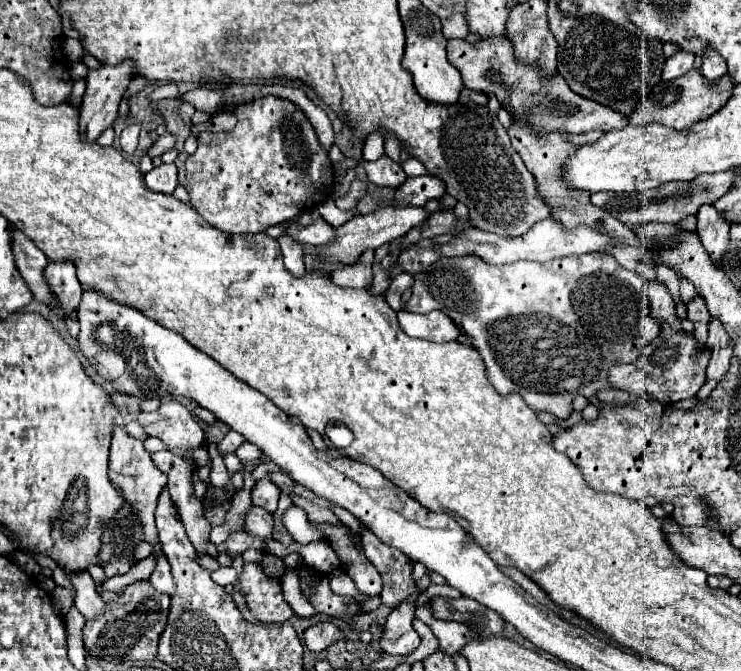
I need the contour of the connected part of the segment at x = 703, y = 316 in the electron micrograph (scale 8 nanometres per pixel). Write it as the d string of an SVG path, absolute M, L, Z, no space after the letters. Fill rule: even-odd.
M695 295L687 303L687 317L691 321L709 321L709 311L705 311L705 303L701 303L701 295Z

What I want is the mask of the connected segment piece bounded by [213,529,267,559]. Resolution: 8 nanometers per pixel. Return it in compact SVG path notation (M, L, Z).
M241 529L241 531L235 531L235 533L231 533L229 537L227 537L227 541L225 543L219 543L219 545L213 545L217 551L225 551L229 557L233 557L233 559L237 559L243 551L247 551L249 547L255 547L257 551L263 551L263 553L267 553L267 541L263 541L263 539L259 539L259 537L255 537L255 535L251 535L251 533L247 533L245 529Z

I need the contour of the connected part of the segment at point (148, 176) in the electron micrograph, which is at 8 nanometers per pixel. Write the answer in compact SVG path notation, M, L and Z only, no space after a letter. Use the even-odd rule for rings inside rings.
M161 163L159 167L153 167L149 173L145 173L145 185L159 193L173 193L177 187L177 167Z

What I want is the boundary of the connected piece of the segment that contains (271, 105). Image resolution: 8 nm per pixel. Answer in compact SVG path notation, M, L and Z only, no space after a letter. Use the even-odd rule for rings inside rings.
M265 95L251 103L239 105L235 113L237 125L231 131L207 131L205 135L199 135L197 151L185 161L185 189L189 193L189 201L207 223L227 233L259 233L271 225L295 217L297 213L315 209L319 203L331 197L335 187L335 173L331 169L331 161L327 157L327 151L319 143L313 125L309 123L299 105L283 97Z

